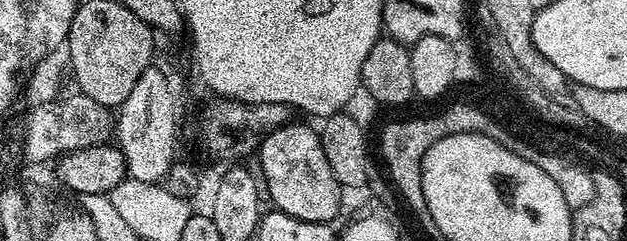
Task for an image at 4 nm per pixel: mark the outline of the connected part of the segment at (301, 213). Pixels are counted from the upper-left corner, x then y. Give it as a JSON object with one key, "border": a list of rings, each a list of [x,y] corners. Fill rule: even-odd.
{"border":[[[291,124],[279,125],[261,140],[259,177],[264,192],[267,197],[269,192],[273,200],[272,208],[278,213],[320,225],[336,222],[337,212],[341,209],[343,186],[335,179],[331,165],[327,163],[327,155],[323,155],[318,130],[314,126],[312,129],[309,125]]]}

